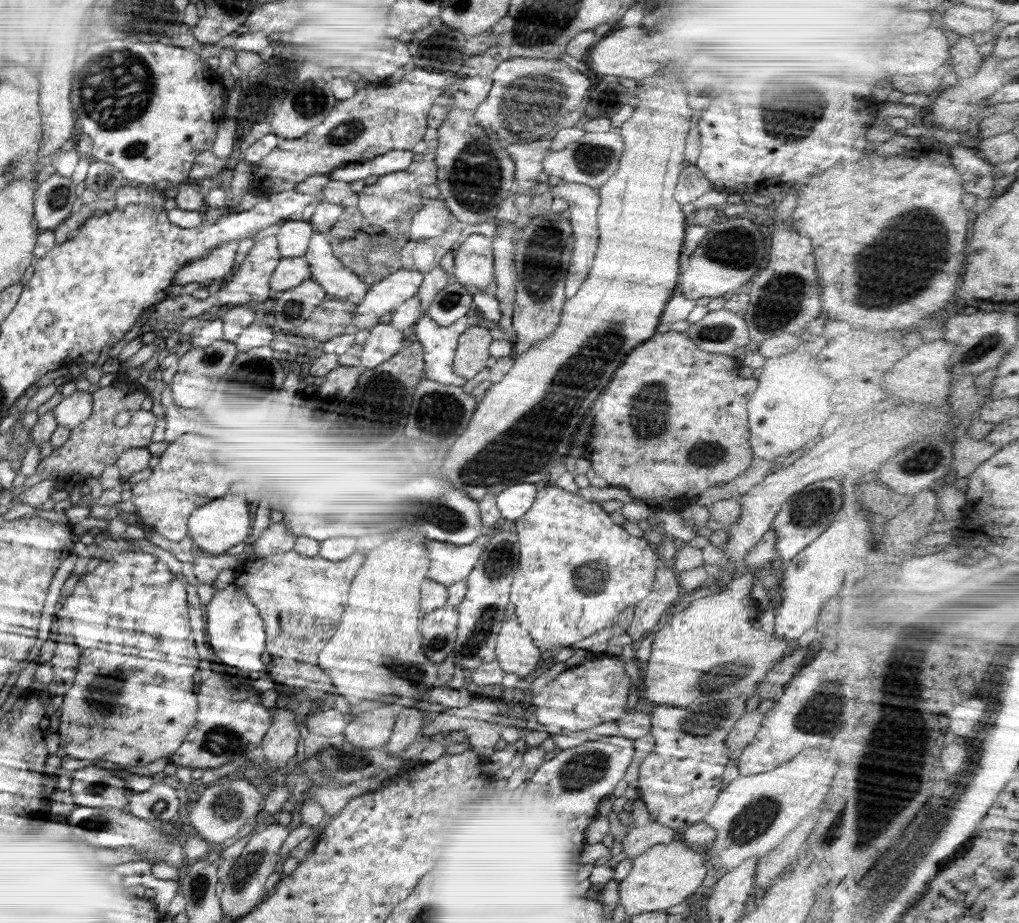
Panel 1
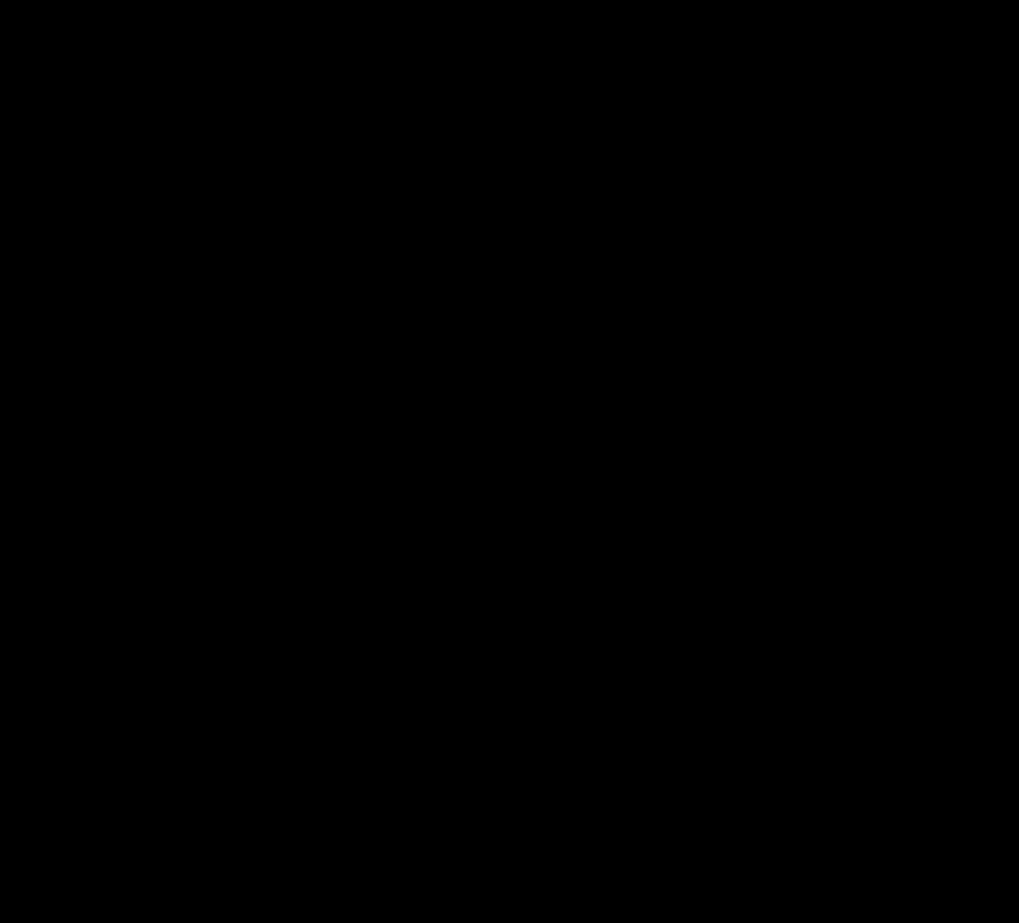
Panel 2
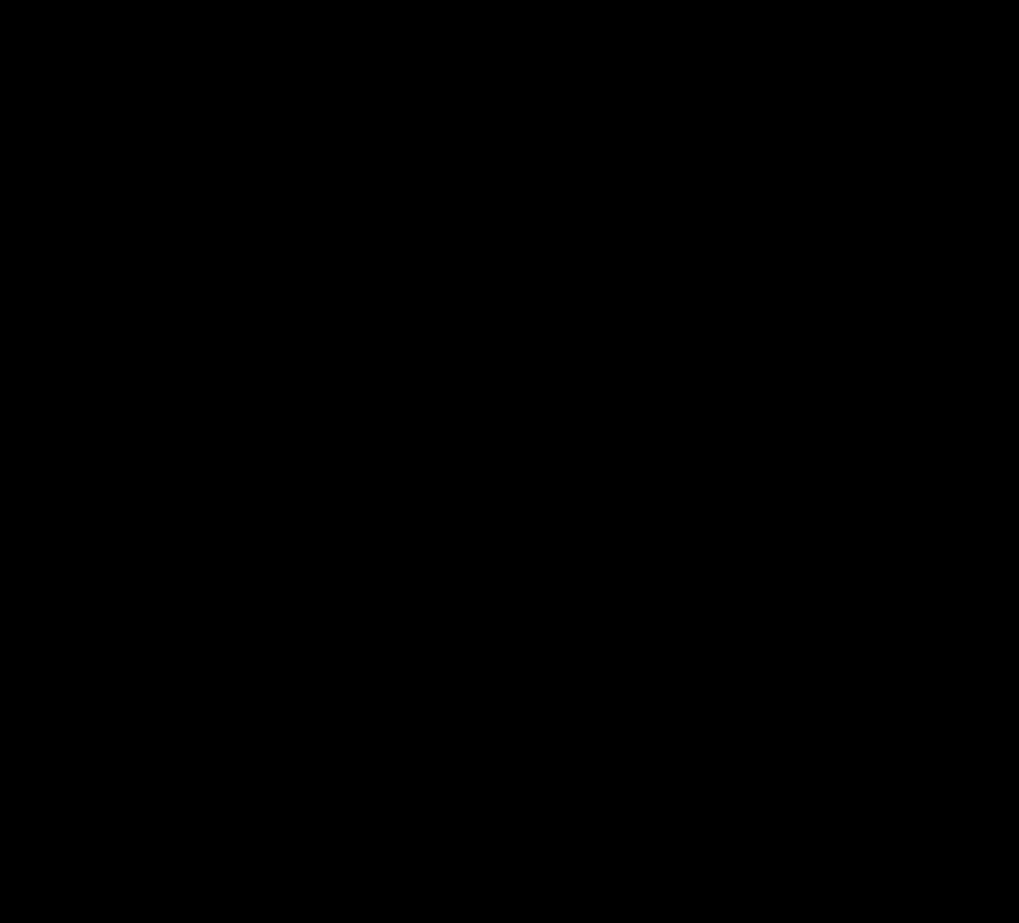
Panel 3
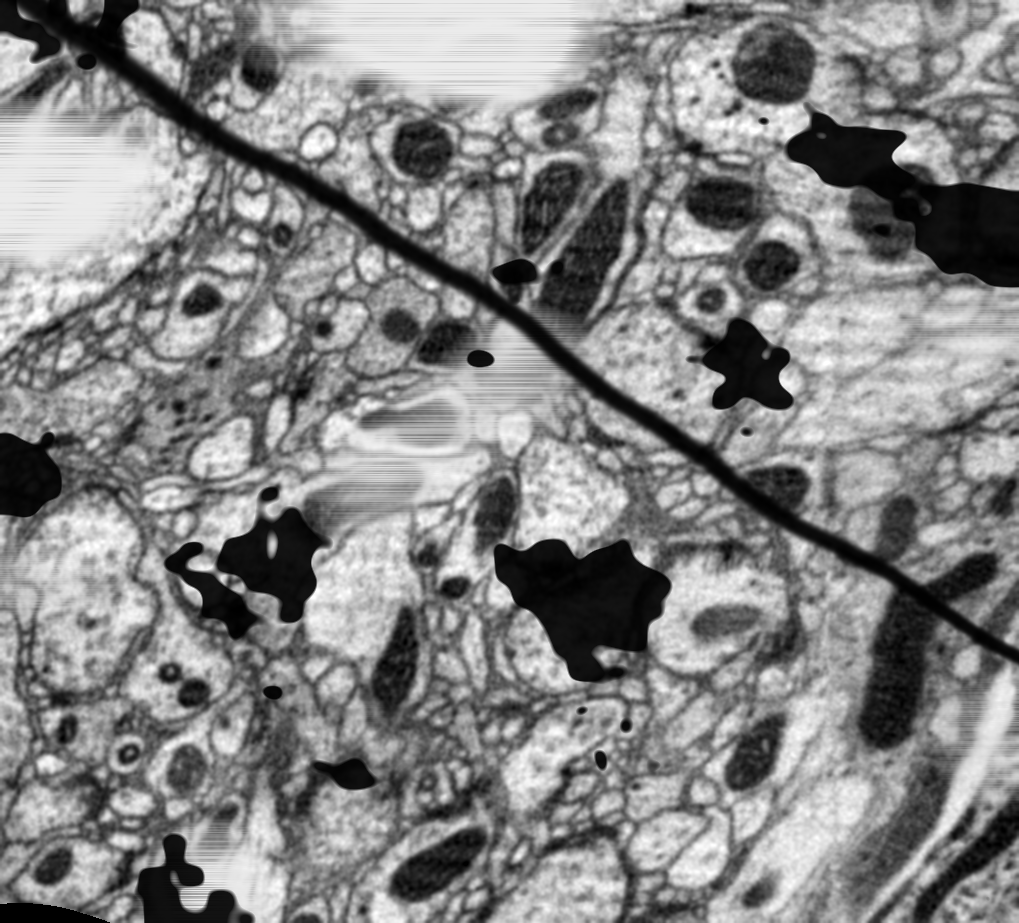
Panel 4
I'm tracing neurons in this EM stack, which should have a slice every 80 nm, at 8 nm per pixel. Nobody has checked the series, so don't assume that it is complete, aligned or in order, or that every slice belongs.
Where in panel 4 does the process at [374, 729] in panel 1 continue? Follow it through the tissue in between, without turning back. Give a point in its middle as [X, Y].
[335, 688]

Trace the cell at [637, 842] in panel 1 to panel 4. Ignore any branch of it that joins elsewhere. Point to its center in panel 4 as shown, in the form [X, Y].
[642, 796]

